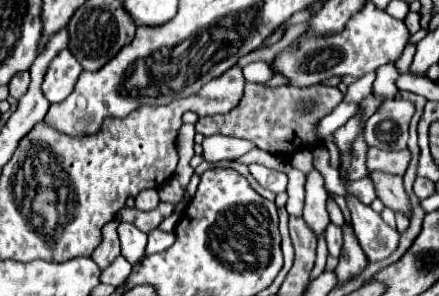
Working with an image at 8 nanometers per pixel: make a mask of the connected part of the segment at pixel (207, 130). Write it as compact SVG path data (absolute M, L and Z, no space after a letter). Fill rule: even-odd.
M247 82L241 102L231 112L199 118L195 128L203 136L213 136L213 134L237 136L237 138L251 140L261 150L287 156L287 154L299 150L301 146L313 148L315 144L319 144L315 126L325 114L329 114L341 102L341 98L343 98L343 94L337 88L323 86L323 84L309 86L309 88L297 88L297 86L271 88L265 84ZM299 102L305 102L305 104L311 102L313 106L299 106Z

